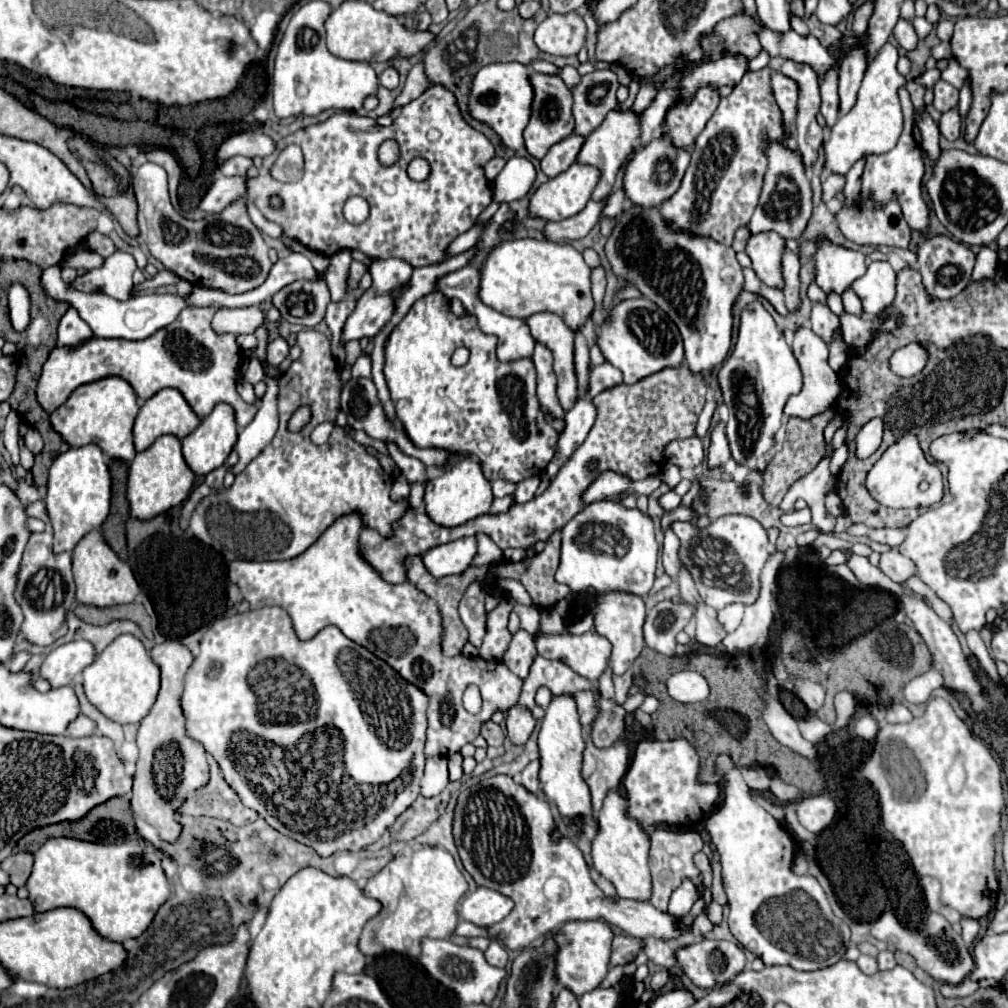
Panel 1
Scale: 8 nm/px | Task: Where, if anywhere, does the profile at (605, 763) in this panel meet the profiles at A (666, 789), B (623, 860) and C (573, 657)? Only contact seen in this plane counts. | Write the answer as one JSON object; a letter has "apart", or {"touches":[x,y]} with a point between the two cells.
{"A":{"touches":[627,769]},"B":{"touches":[605,796]},"C":"apart"}

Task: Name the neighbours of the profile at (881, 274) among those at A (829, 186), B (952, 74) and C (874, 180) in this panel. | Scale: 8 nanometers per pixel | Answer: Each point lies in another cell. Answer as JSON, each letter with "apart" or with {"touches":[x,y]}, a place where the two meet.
{"A":"apart","B":"apart","C":"apart"}

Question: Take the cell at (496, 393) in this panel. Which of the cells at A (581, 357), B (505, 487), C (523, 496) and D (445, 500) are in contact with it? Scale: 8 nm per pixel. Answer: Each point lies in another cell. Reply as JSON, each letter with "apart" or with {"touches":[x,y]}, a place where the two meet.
{"A":"apart","B":{"touches":[504,479]},"C":{"touches":[527,477]},"D":{"touches":[480,466]}}

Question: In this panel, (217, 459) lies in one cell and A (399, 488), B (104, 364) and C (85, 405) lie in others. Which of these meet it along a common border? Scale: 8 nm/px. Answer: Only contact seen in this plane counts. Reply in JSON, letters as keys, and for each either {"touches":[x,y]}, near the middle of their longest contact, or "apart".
{"A":"apart","B":{"touches":[229,405]},"C":"apart"}

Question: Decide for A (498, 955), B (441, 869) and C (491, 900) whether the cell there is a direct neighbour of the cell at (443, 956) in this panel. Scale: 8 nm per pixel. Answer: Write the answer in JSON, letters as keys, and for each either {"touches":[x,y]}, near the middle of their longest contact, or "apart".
{"A":{"touches":[490,963]},"B":{"touches":[429,937]},"C":"apart"}

